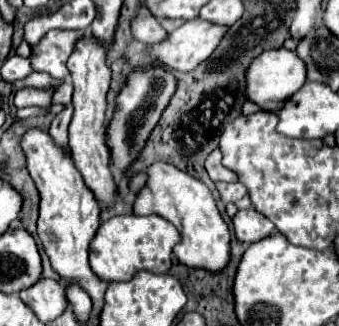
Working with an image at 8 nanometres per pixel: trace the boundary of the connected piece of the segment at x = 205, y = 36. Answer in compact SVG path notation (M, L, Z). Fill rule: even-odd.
M197 18L173 30L165 42L149 46L149 52L171 70L191 72L219 48L227 32L229 26Z

